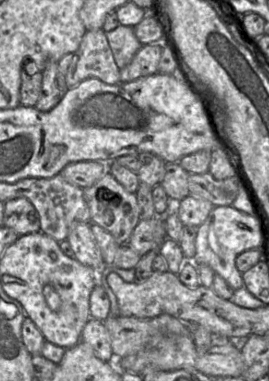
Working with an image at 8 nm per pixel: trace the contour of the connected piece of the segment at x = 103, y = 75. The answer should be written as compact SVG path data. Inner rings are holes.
M103 29L87 31L82 37L79 48L75 52L64 55L58 61L58 65L69 89L88 78L97 78L110 85L120 83L120 69L116 65Z

